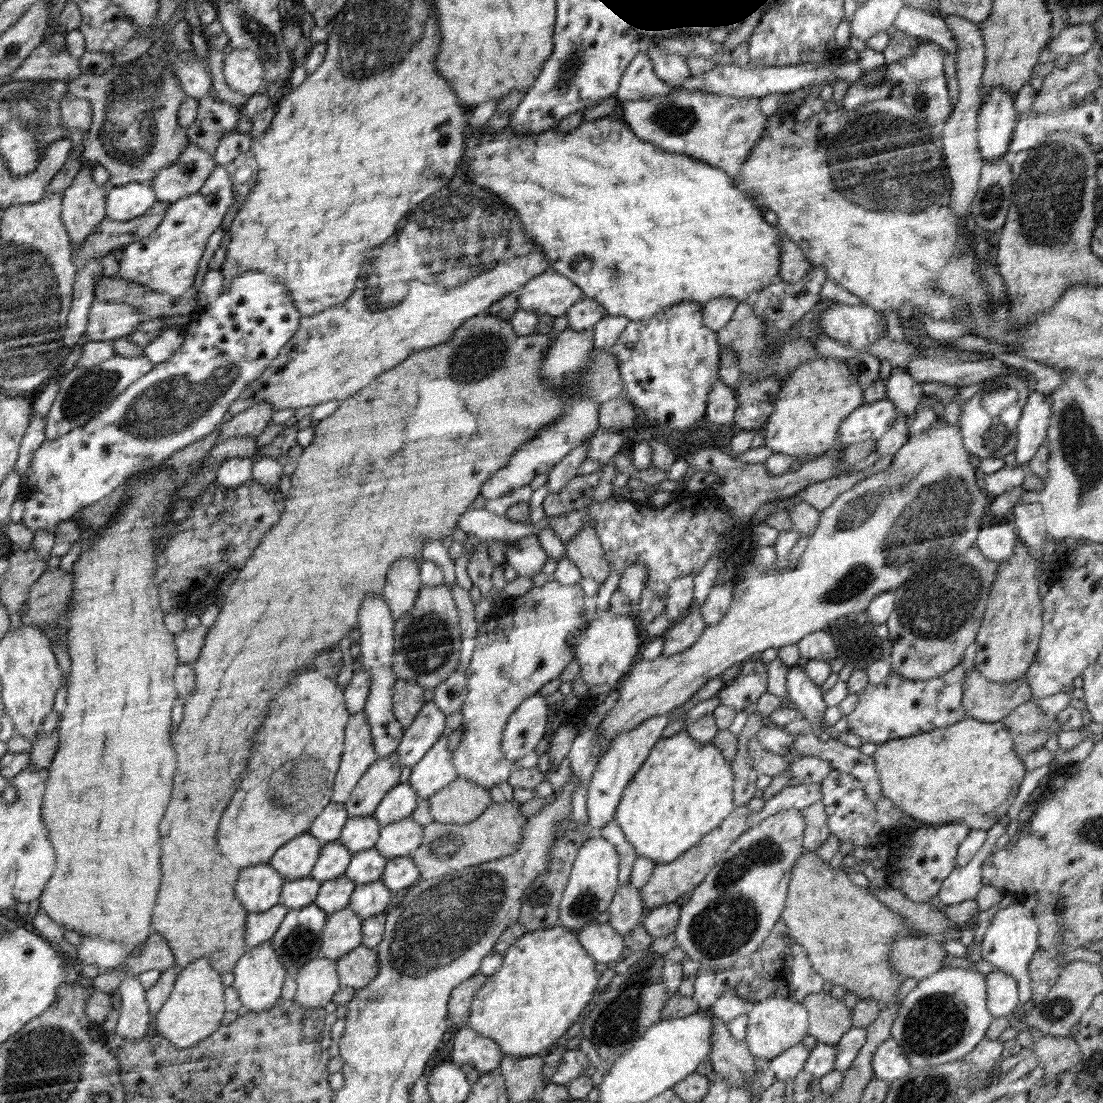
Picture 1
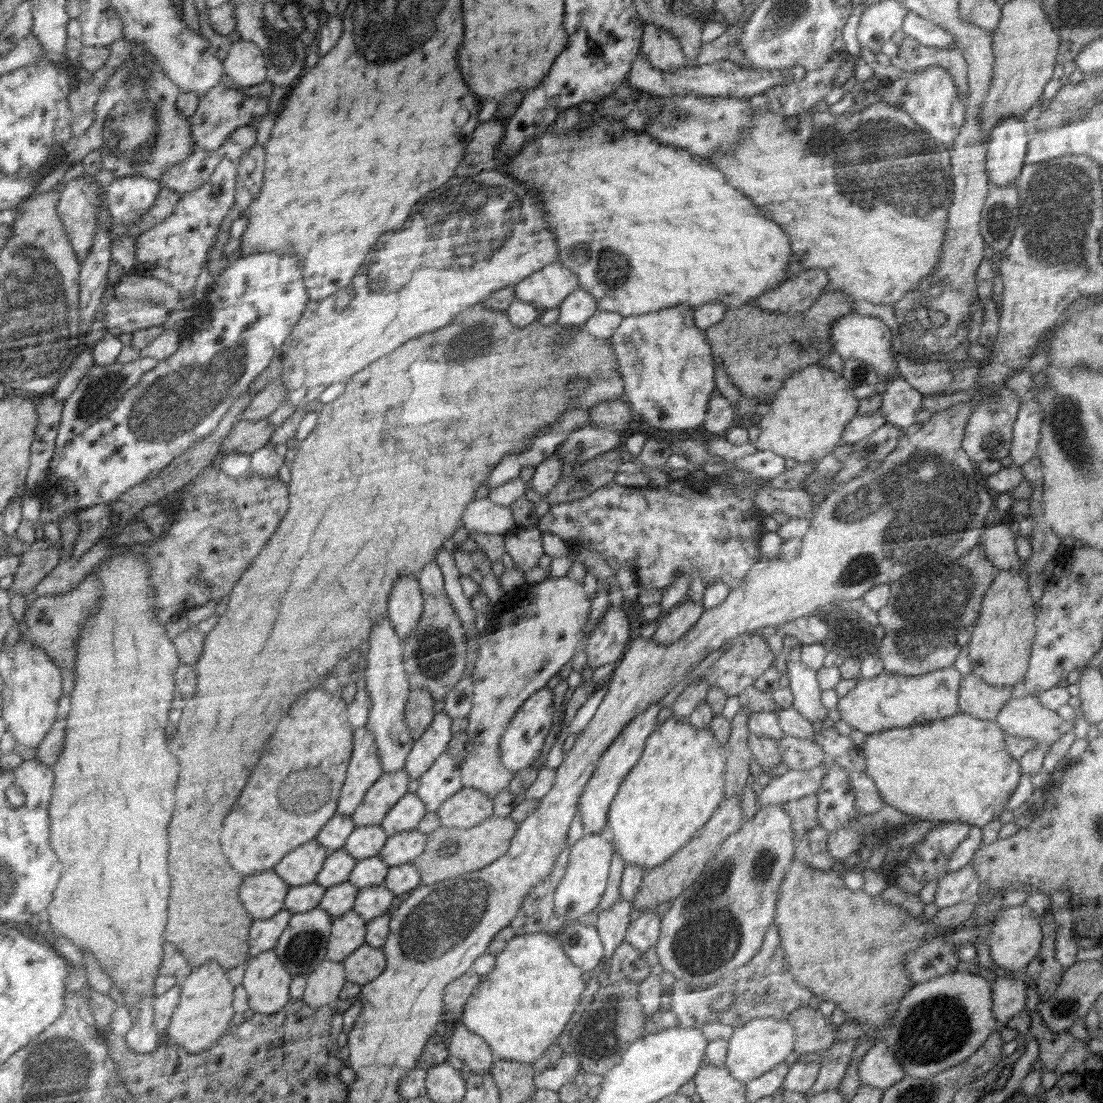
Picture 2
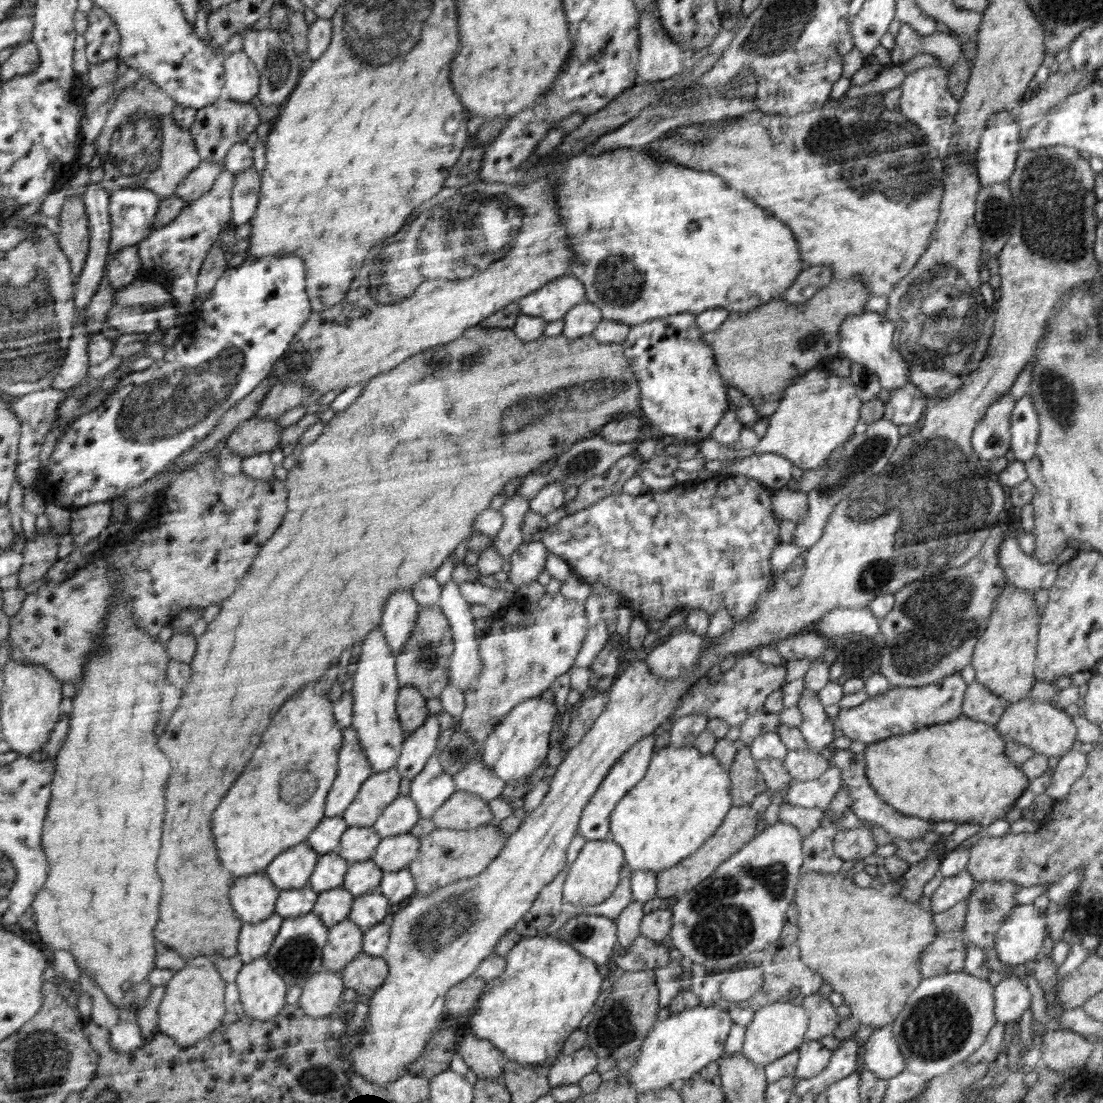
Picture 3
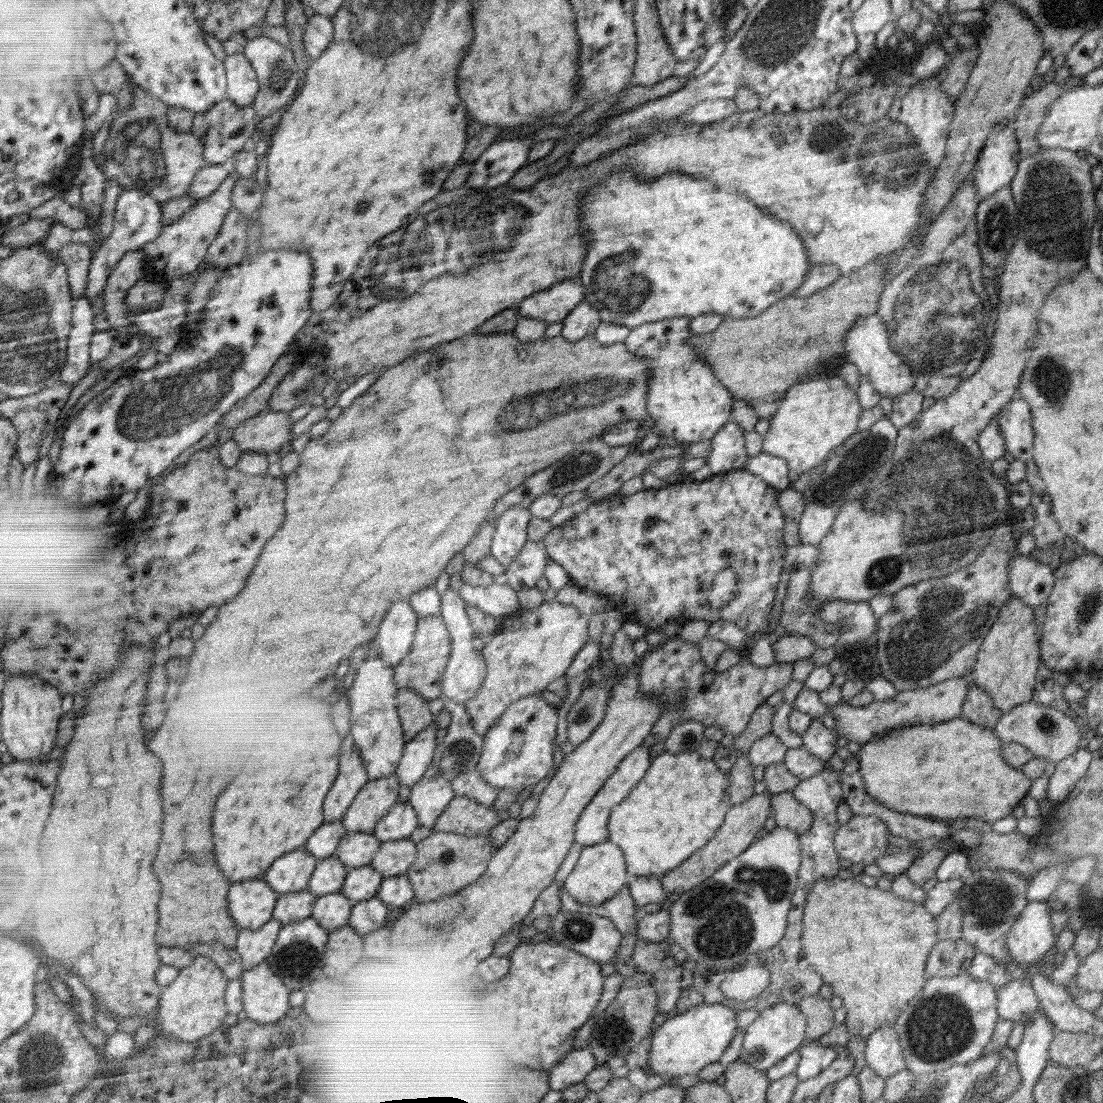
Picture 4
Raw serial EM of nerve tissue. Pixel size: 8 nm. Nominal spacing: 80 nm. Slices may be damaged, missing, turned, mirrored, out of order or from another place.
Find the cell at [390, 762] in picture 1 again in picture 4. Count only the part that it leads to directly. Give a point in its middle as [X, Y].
[377, 798]

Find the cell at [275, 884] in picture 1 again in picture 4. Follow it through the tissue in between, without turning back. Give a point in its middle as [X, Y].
[251, 904]

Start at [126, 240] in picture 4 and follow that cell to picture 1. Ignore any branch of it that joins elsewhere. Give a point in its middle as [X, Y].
[127, 202]

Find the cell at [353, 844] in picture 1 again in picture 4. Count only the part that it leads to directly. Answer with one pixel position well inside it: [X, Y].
[356, 850]

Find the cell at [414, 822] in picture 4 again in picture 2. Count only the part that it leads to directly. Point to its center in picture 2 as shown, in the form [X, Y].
[406, 815]

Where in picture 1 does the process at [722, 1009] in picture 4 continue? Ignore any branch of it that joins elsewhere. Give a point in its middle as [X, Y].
[673, 1049]

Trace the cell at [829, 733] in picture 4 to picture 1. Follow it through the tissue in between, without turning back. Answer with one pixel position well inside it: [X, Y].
[800, 691]

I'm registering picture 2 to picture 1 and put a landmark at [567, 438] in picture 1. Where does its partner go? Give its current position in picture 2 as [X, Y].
[558, 428]

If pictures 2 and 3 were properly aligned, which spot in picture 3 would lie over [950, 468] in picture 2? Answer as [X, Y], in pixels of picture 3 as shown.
[954, 467]

